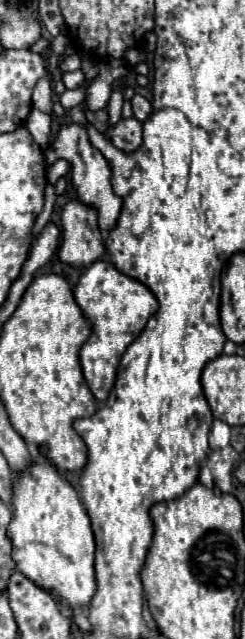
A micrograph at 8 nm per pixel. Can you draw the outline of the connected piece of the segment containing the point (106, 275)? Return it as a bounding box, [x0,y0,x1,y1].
[75,261,159,403]

